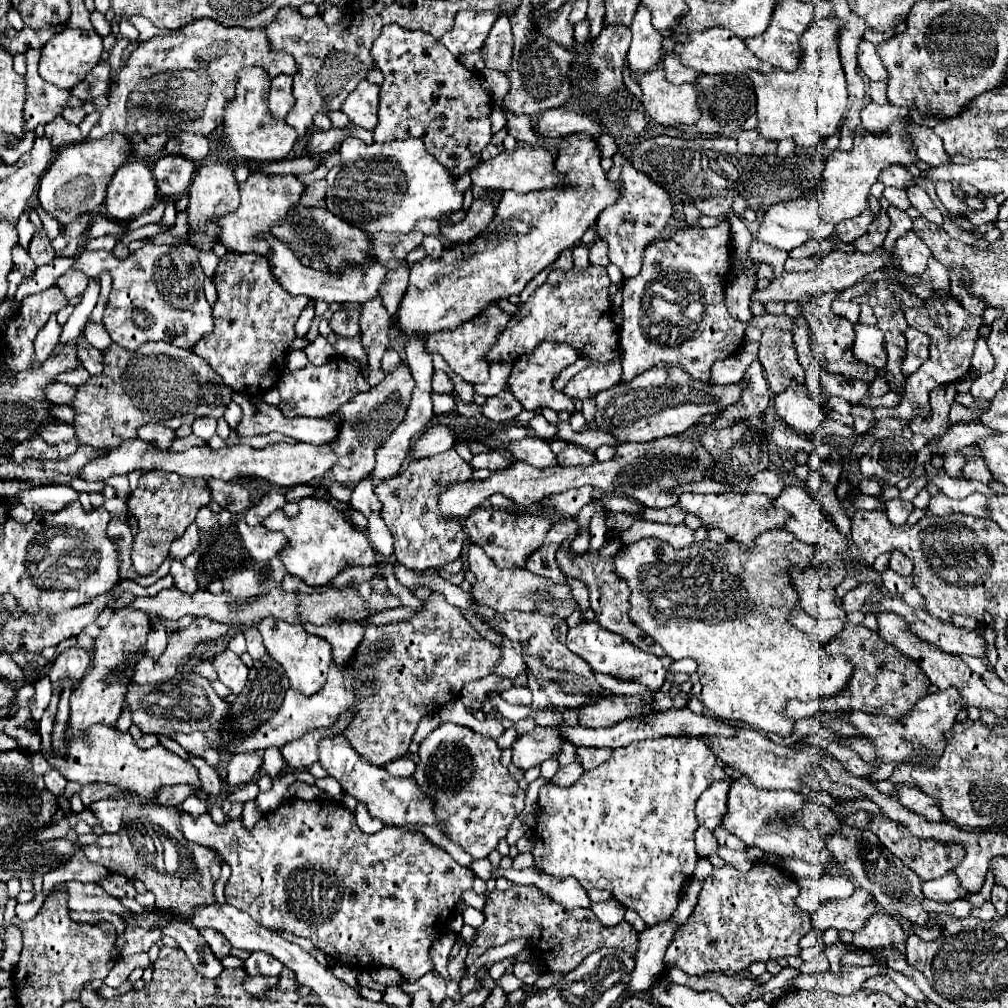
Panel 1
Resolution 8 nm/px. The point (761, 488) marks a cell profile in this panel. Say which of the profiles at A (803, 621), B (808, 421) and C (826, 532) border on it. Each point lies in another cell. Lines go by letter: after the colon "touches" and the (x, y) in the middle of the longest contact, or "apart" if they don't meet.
A: apart
B: apart
C: touches (779, 494)

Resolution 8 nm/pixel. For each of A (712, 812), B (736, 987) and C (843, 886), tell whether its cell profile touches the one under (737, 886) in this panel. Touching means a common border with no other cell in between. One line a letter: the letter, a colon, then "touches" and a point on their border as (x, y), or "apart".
A: apart
B: touches (703, 973)
C: touches (796, 898)

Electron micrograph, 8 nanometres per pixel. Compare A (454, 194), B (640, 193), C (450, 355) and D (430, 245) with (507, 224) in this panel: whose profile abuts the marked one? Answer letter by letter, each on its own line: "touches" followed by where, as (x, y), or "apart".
A: apart
B: touches (614, 201)
C: touches (461, 324)
D: touches (435, 256)

